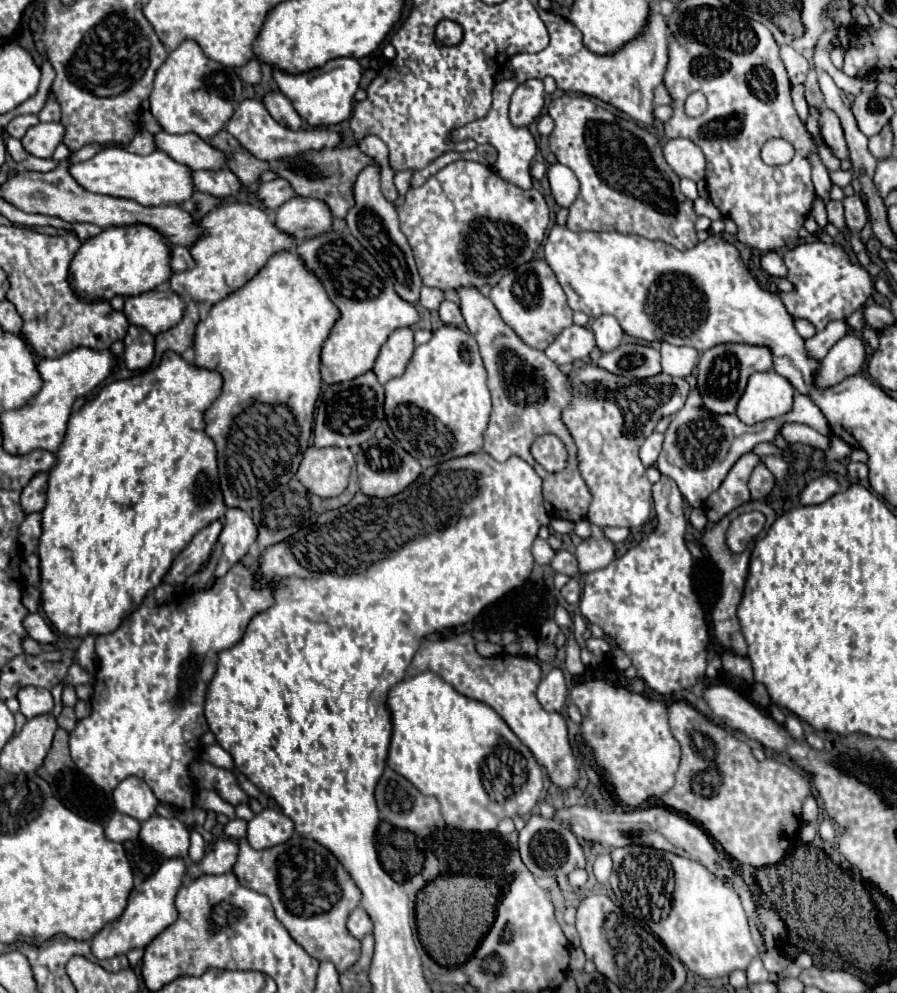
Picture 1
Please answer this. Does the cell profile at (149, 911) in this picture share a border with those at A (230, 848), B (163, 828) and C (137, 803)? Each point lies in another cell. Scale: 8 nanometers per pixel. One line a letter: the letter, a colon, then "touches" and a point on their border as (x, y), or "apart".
A: touches (186, 870)
B: touches (177, 857)
C: apart

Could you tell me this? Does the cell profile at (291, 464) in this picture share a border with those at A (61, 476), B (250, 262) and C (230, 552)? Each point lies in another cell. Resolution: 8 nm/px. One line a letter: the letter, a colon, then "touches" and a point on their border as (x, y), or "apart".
A: touches (205, 430)
B: touches (253, 276)
C: touches (240, 509)

